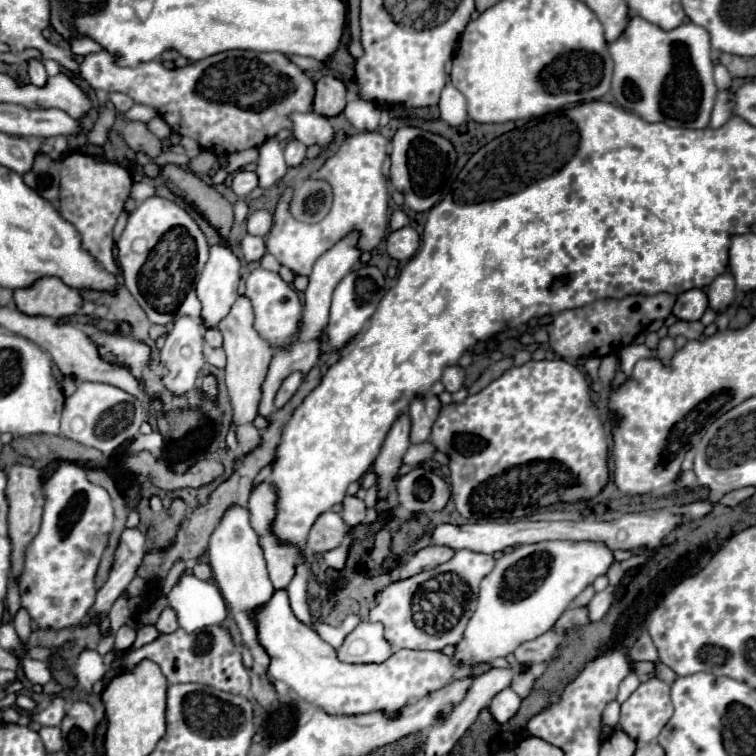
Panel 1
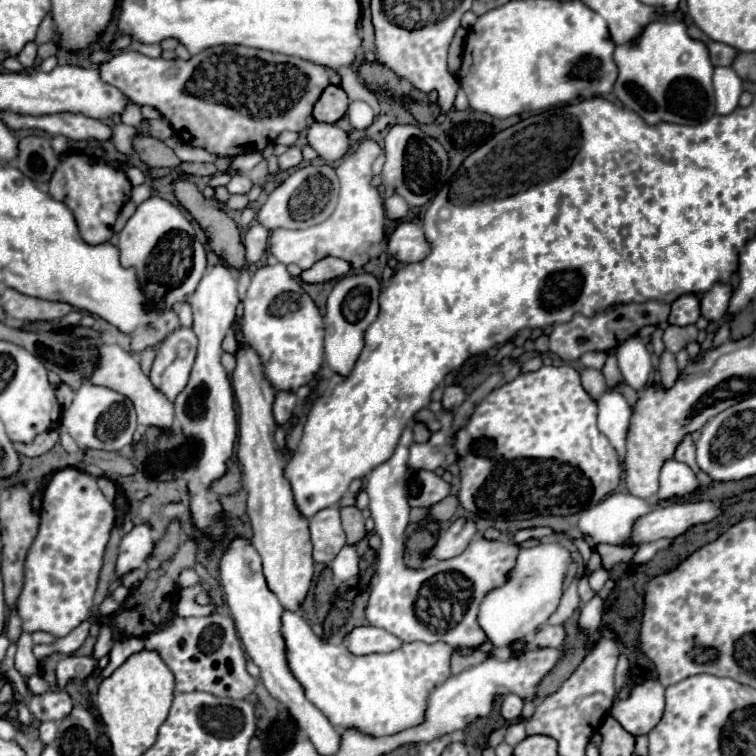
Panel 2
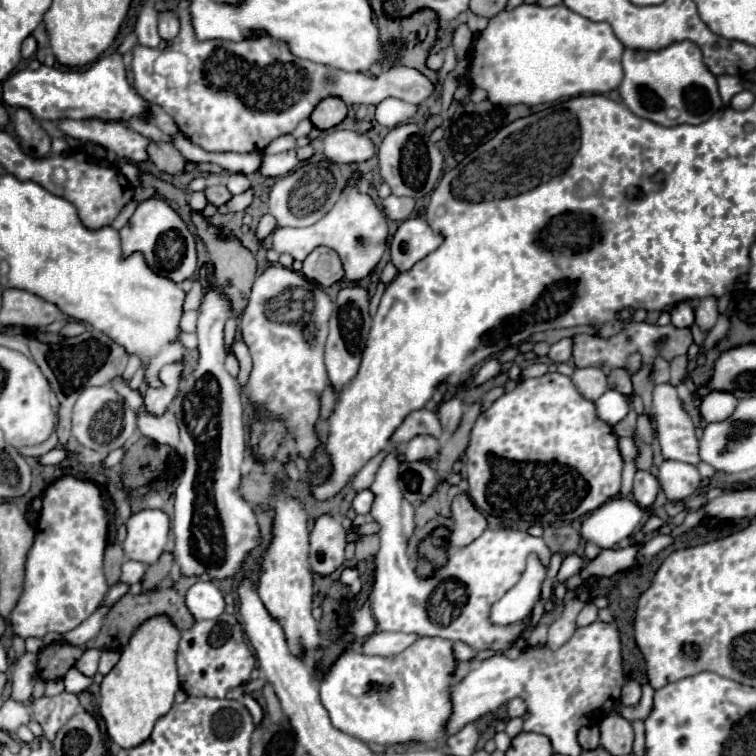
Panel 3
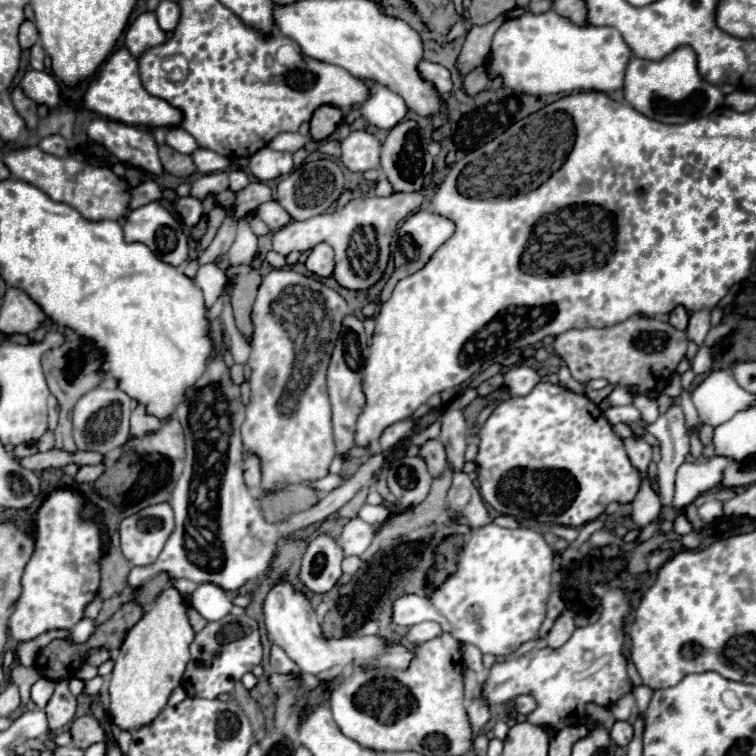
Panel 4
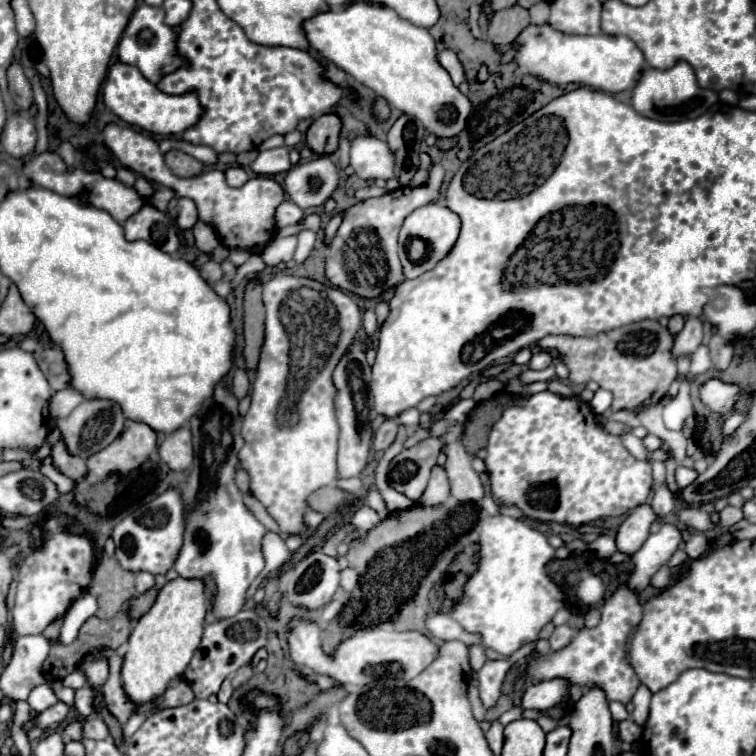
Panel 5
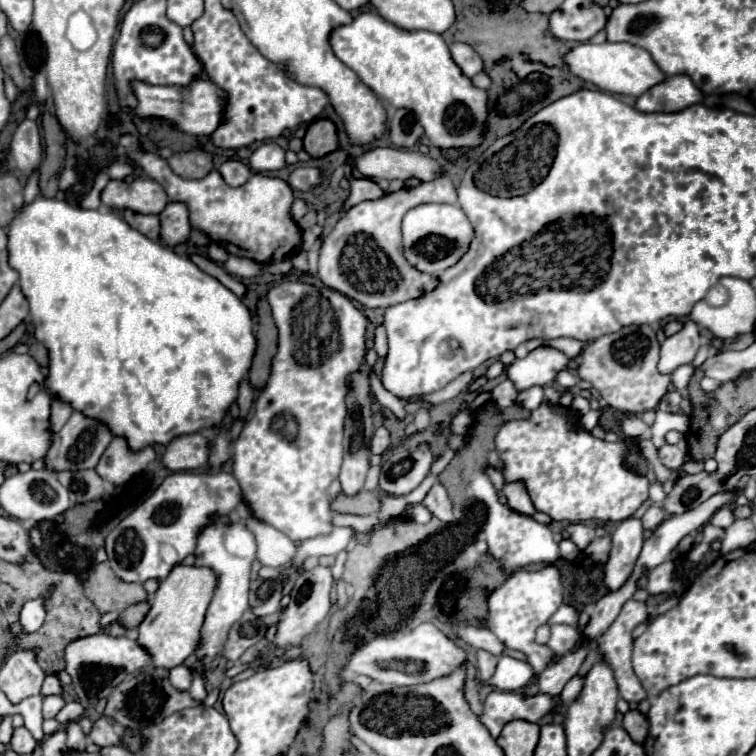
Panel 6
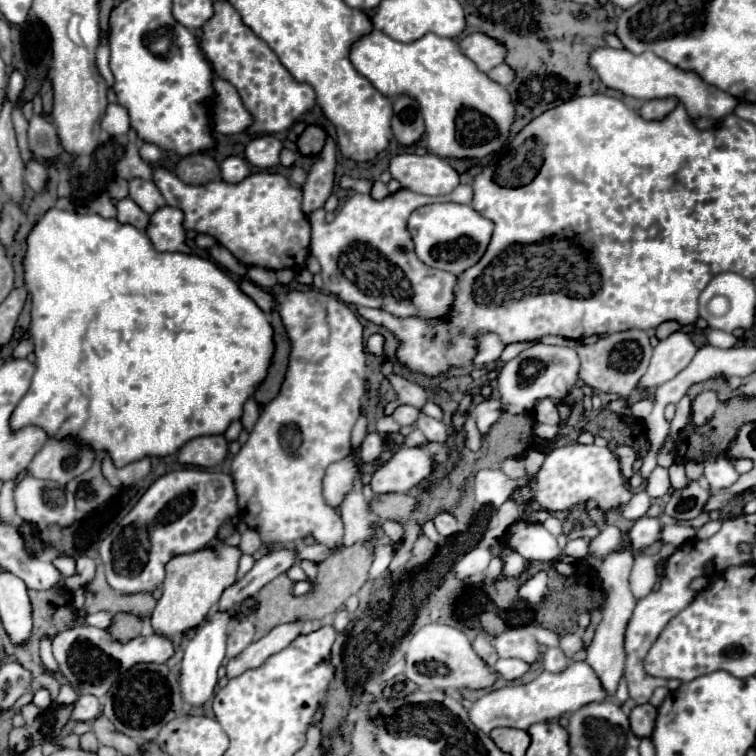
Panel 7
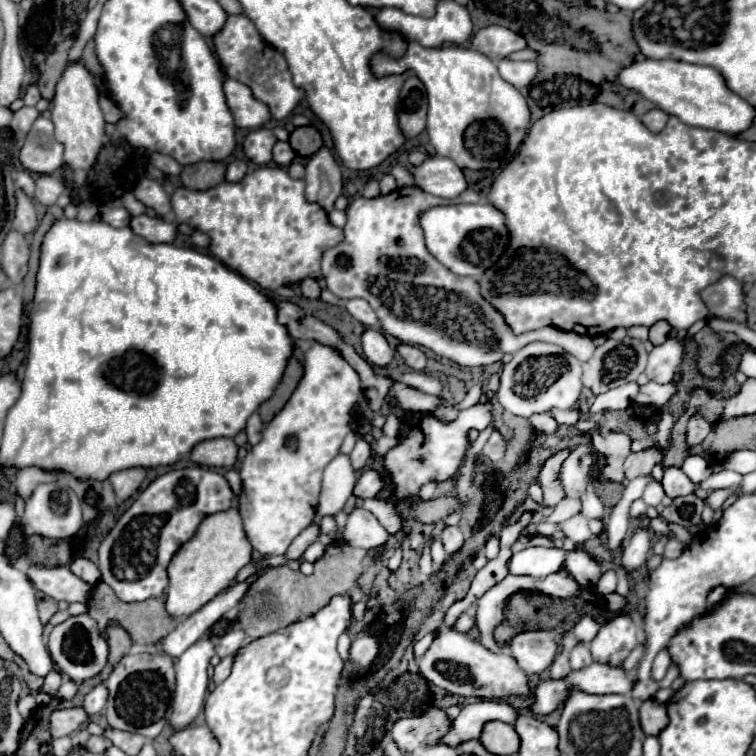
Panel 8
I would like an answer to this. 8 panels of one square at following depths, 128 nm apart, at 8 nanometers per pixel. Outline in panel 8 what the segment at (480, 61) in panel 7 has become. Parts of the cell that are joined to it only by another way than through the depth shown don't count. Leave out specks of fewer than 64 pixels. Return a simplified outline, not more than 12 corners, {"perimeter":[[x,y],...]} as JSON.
{"perimeter":[[488,26],[470,40],[492,60],[528,48],[524,36]]}

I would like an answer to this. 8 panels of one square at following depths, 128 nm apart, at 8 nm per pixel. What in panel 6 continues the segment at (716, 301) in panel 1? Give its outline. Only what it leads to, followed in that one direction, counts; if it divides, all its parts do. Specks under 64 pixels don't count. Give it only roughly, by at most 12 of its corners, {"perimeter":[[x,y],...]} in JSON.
{"perimeter":[[690,320],[660,346],[658,370],[672,374],[690,364],[700,348]]}

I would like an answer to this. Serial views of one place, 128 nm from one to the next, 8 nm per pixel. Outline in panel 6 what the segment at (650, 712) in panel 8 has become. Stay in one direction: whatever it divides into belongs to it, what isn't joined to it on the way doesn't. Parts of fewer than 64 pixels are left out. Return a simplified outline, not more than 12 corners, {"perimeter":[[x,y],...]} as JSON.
{"perimeter":[[628,710],[622,726],[634,742],[644,744],[648,718]]}

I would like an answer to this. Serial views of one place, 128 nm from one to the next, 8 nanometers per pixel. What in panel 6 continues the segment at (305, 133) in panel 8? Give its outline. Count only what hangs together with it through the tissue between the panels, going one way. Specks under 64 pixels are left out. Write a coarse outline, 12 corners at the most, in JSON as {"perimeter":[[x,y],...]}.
{"perimeter":[[316,120],[304,136],[304,150],[312,158],[338,148],[336,126]]}

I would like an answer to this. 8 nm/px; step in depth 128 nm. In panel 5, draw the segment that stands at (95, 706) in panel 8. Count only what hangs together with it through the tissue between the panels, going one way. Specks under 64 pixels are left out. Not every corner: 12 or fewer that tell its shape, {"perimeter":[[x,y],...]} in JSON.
{"perimeter":[[64,702],[40,712],[36,720],[30,720],[26,728],[38,724],[48,728],[62,724],[68,718],[70,706]]}

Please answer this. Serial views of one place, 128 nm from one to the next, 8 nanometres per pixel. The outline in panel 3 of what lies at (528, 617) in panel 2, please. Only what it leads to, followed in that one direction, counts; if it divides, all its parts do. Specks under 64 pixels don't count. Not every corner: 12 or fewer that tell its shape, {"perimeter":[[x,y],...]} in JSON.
{"perimeter":[[530,554],[526,572],[494,604],[492,622],[524,620],[540,598],[546,568]]}

